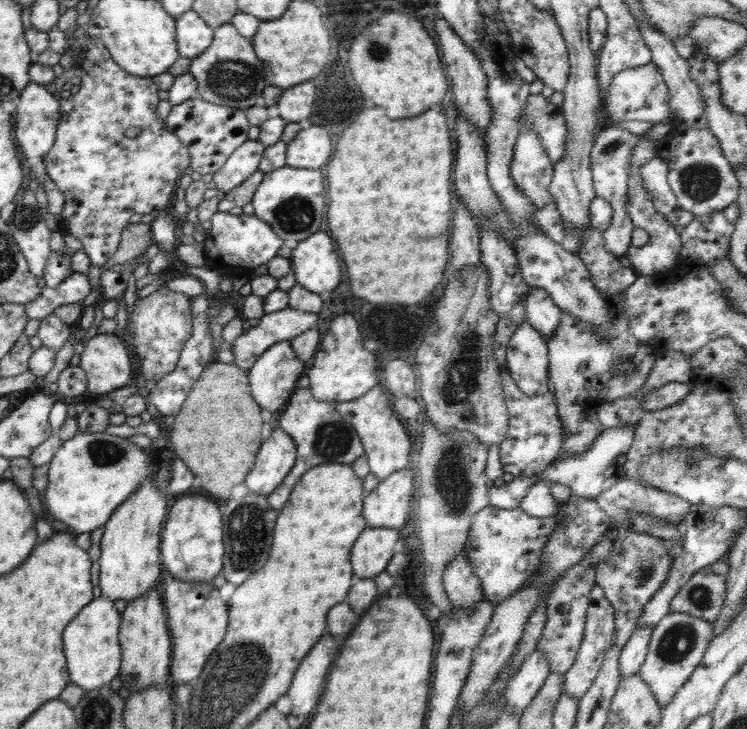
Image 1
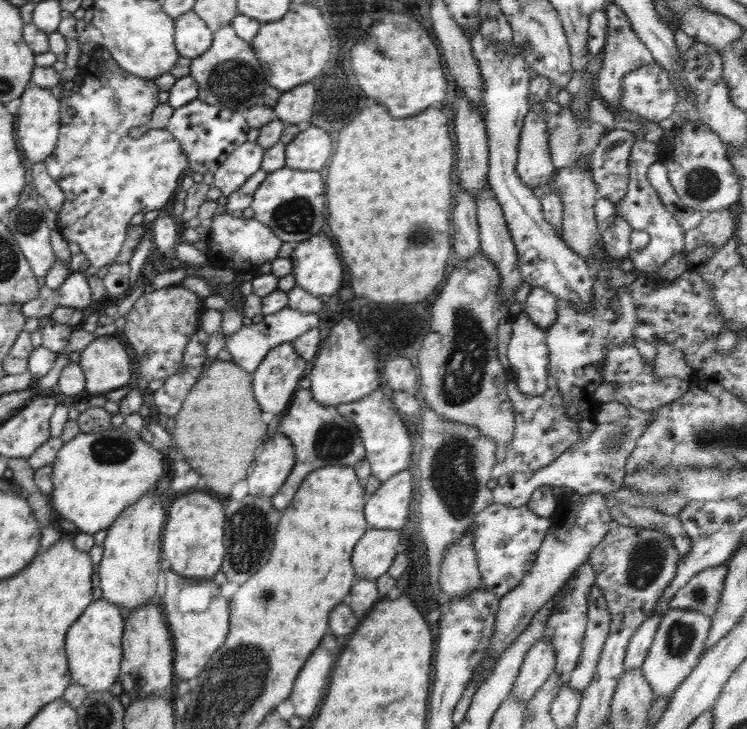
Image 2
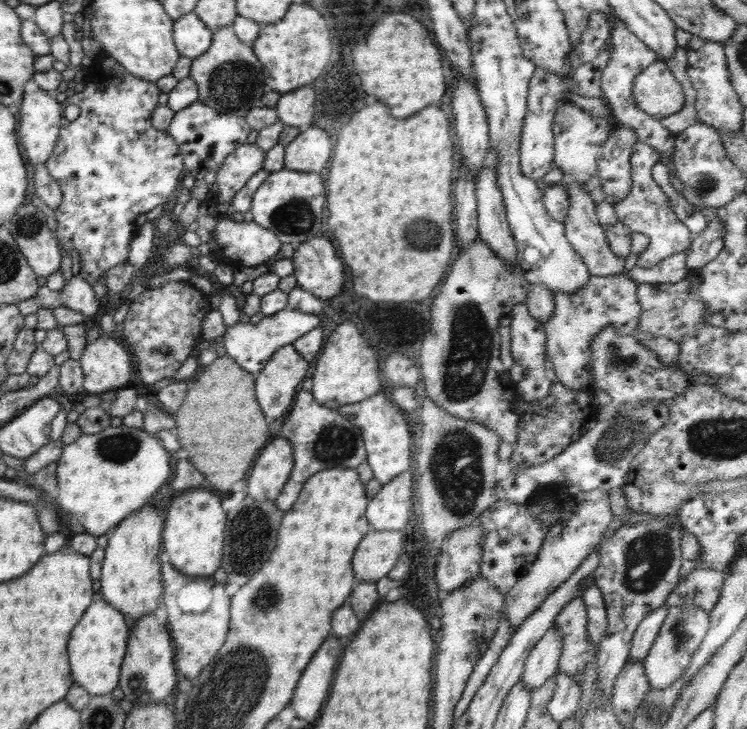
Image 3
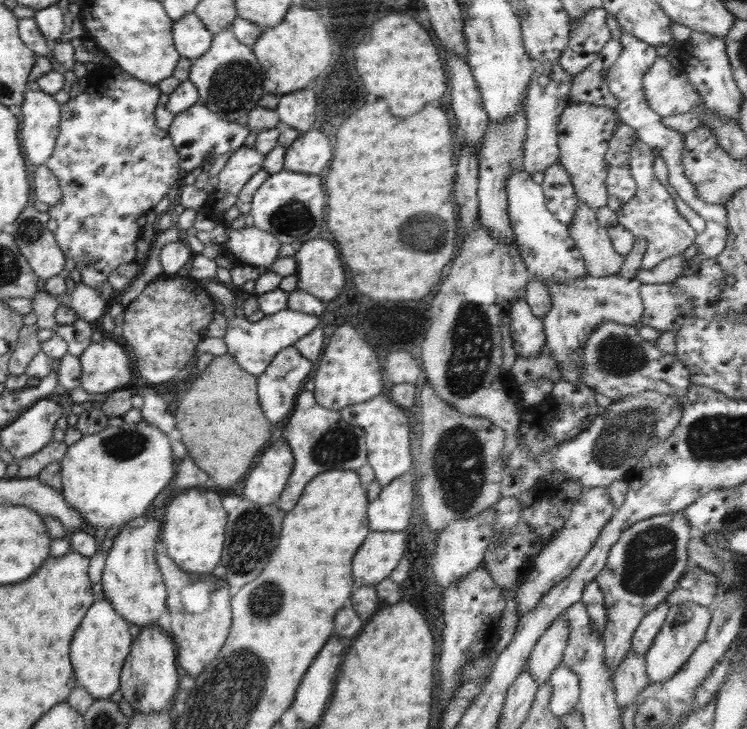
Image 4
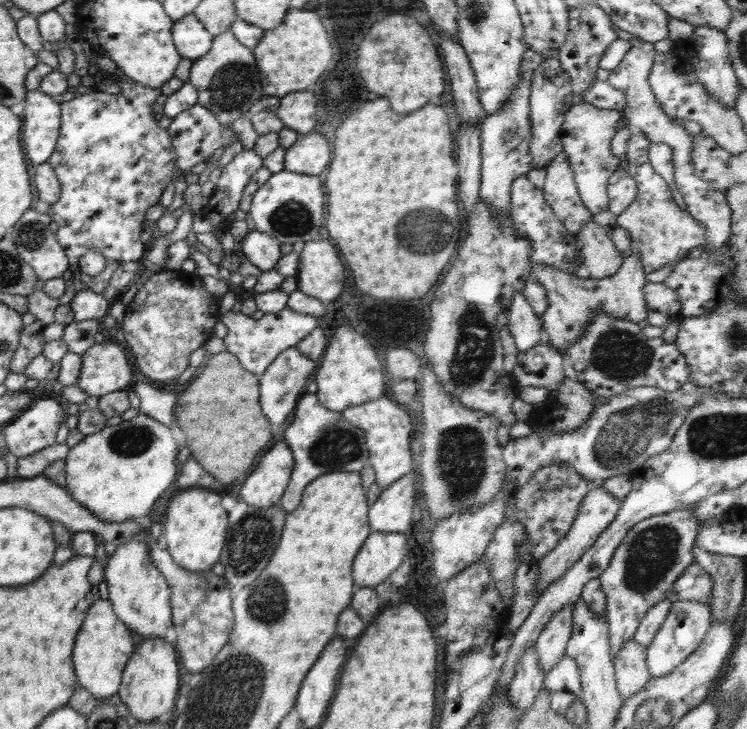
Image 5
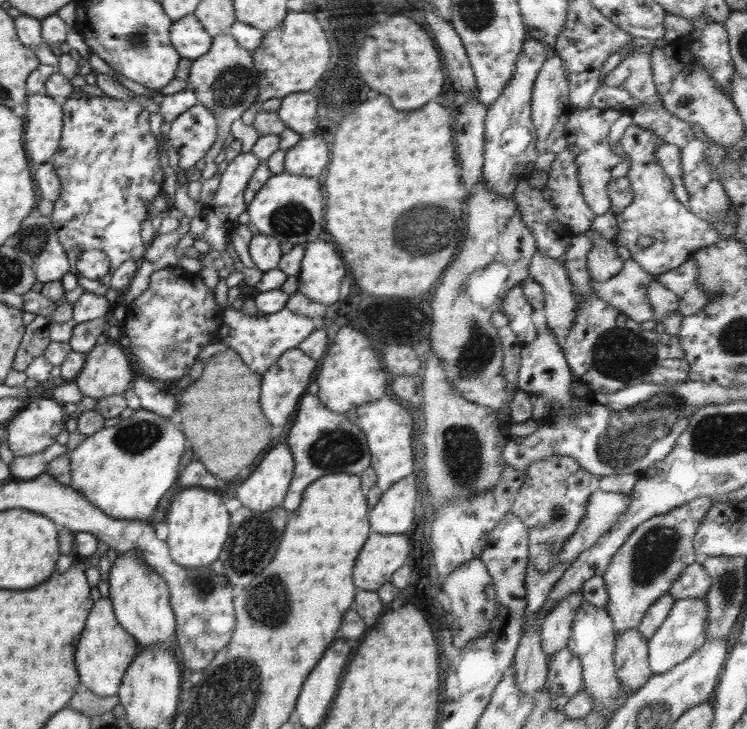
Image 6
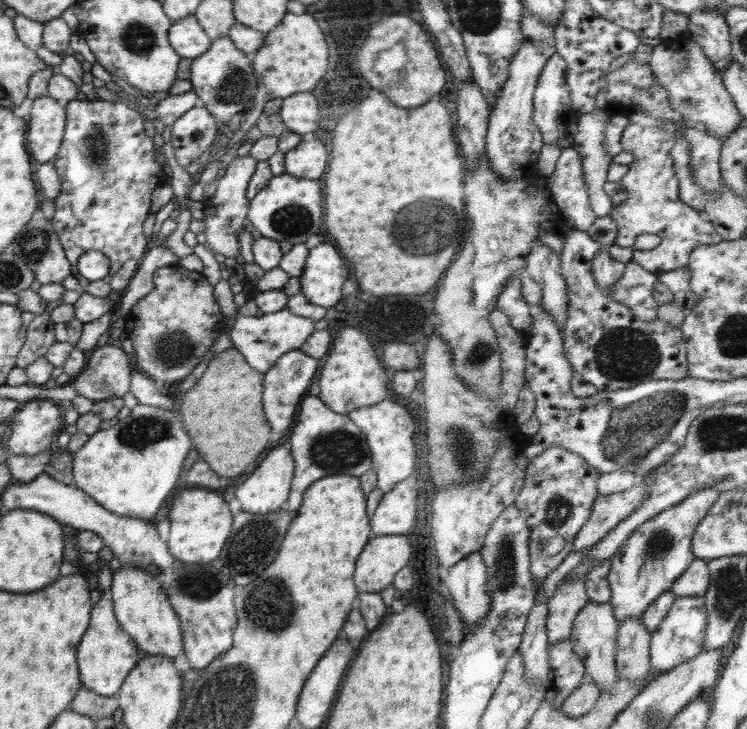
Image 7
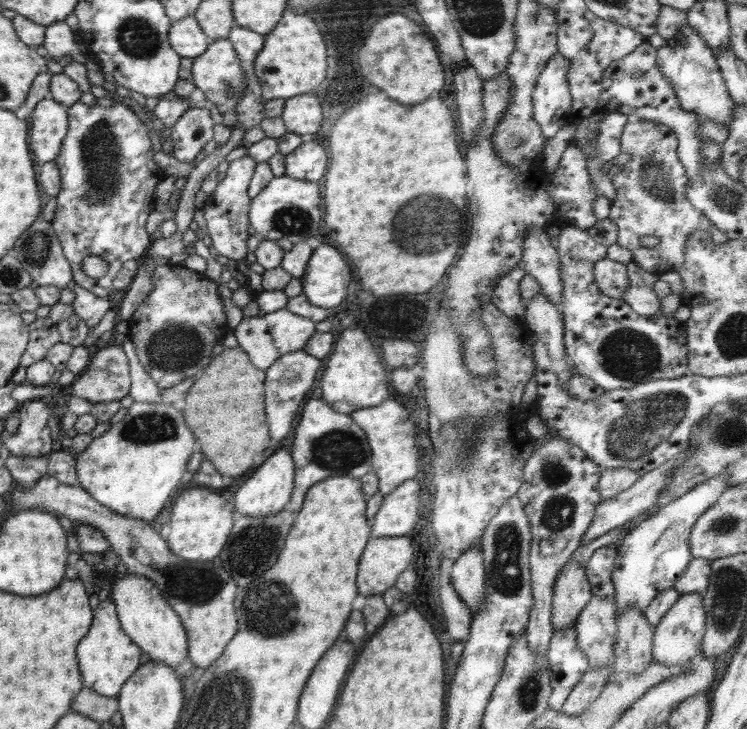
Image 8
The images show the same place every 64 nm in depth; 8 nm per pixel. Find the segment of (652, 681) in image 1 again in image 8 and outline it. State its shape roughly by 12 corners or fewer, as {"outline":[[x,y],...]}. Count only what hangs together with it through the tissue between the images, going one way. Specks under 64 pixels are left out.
{"outline":[[689,593],[653,630],[653,660],[700,657],[703,595]]}

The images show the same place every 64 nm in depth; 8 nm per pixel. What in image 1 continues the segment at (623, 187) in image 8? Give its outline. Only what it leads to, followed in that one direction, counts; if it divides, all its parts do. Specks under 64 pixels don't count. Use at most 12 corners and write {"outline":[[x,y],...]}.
{"outline":[[651,140],[633,148],[627,211],[650,236],[625,256],[631,270],[669,270],[682,248],[678,231],[653,205],[640,167],[657,154]]}

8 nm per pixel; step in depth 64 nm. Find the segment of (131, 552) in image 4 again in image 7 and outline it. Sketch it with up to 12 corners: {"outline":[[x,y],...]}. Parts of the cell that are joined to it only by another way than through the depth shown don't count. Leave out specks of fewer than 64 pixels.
{"outline":[[121,563],[109,596],[148,655],[183,651],[180,619],[154,576]]}

